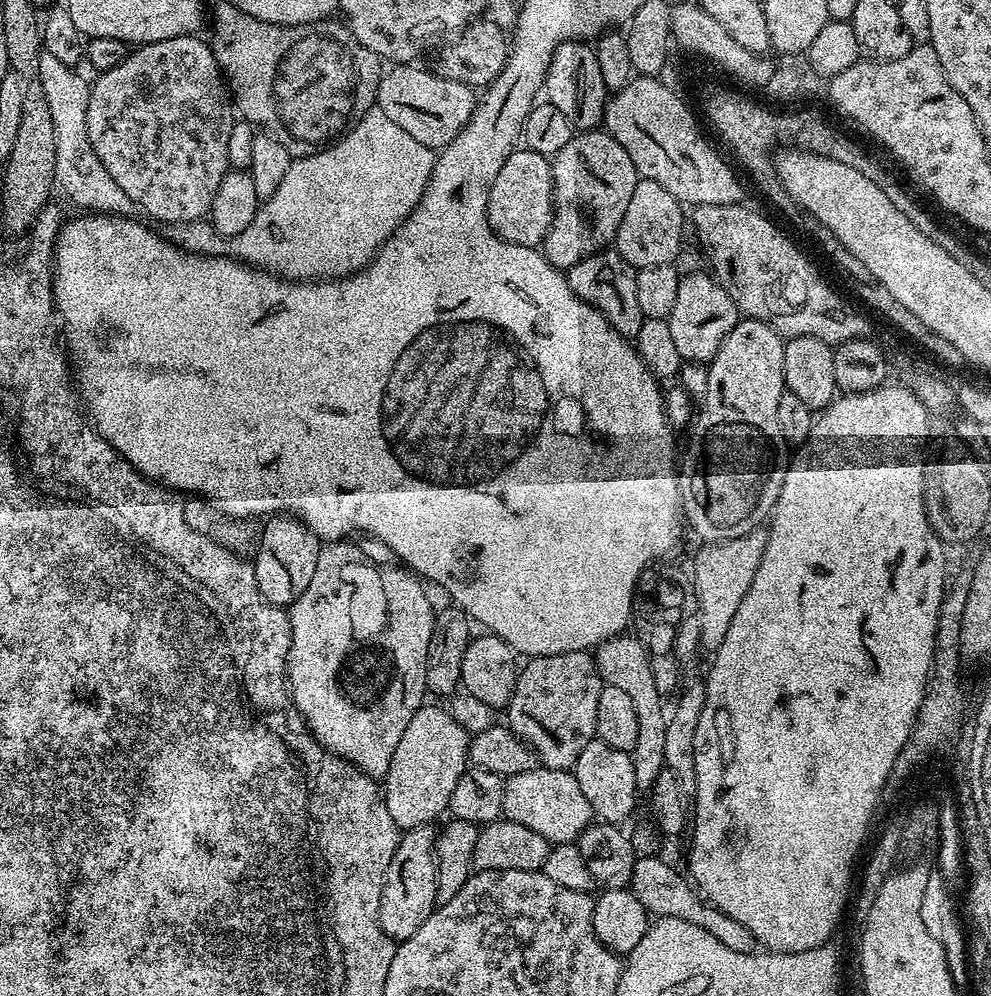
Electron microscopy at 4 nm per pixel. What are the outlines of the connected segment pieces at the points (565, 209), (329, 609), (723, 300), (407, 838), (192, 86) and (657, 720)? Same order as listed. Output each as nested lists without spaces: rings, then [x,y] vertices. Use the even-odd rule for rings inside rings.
[[[584,130],[573,135],[572,140],[566,142],[566,146],[562,146],[562,150],[551,157],[550,163],[554,185],[552,224],[544,236],[542,251],[553,268],[567,270],[591,252],[607,249],[615,241],[622,214],[626,214],[626,206],[634,195],[638,177],[634,162],[630,162],[630,154],[626,154],[620,143],[604,130]]]
[[[328,542],[321,547],[318,554],[318,570],[314,570],[314,578],[310,578],[310,586],[306,586],[304,593],[290,606],[288,621],[292,627],[292,637],[288,650],[286,679],[292,693],[292,702],[303,716],[312,737],[332,755],[348,760],[355,768],[361,768],[370,777],[382,778],[390,770],[390,758],[394,758],[394,746],[398,746],[398,738],[402,738],[402,730],[410,726],[410,718],[426,700],[424,686],[426,650],[430,646],[434,607],[432,608],[427,594],[424,593],[425,585],[411,571],[400,566],[388,566],[382,571],[381,565],[370,562],[370,558],[362,554],[359,546],[348,543],[352,542]]]
[[[692,272],[681,275],[678,298],[674,298],[674,310],[666,317],[670,335],[678,346],[678,354],[684,362],[711,362],[722,342],[742,319],[742,313],[730,294],[711,275]]]
[[[432,824],[407,829],[401,835],[400,845],[394,850],[394,858],[390,858],[380,895],[380,925],[394,942],[409,940],[437,907],[434,855],[437,835],[437,829]]]
[[[196,34],[159,40],[153,44],[142,44],[133,47],[112,69],[101,71],[90,84],[88,93],[88,105],[86,106],[86,130],[90,138],[90,146],[94,146],[94,154],[98,154],[98,162],[106,166],[110,178],[122,186],[129,198],[136,203],[137,209],[156,220],[161,220],[164,226],[173,224],[189,224],[195,220],[203,220],[212,211],[214,194],[218,192],[218,182],[228,173],[228,159],[226,158],[226,142],[230,138],[230,130],[234,123],[234,105],[230,99],[230,93],[226,87],[226,81],[220,71],[216,55],[212,53],[207,43],[200,41]]]
[[[632,634],[614,636],[595,649],[594,659],[601,681],[610,686],[618,686],[618,690],[622,690],[634,701],[634,710],[638,713],[638,742],[634,742],[634,750],[630,754],[634,762],[634,782],[637,793],[648,794],[654,786],[654,778],[658,776],[661,768],[665,767],[668,716],[666,708],[664,710],[660,705],[662,695],[654,682],[650,652],[644,649],[643,644],[645,643],[641,639]]]

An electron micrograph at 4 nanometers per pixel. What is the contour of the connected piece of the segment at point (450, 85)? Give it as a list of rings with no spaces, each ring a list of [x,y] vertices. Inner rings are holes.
[[[412,64],[392,66],[383,73],[376,91],[376,104],[394,122],[410,134],[422,146],[433,150],[445,148],[466,126],[466,122],[476,109],[477,97],[473,89],[462,82],[442,78],[435,71],[416,68]]]

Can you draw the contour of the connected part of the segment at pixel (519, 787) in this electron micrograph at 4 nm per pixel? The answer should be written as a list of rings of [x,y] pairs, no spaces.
[[[543,766],[505,779],[504,816],[542,834],[549,845],[579,841],[580,835],[594,820],[590,802],[586,802],[586,794],[582,794],[582,786],[578,786],[575,775],[568,770],[554,770]]]

